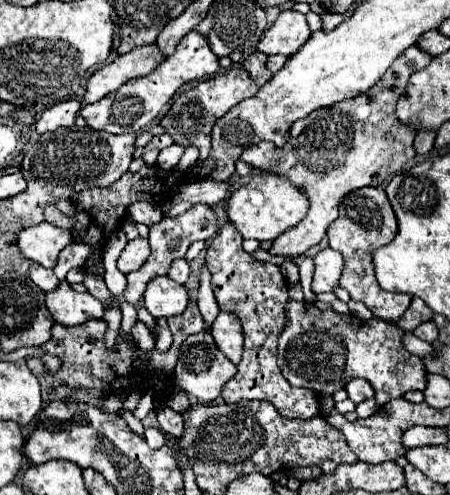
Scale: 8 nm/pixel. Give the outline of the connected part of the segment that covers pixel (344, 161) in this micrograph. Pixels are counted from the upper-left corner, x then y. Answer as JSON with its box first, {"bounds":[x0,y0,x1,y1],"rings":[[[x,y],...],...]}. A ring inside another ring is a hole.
{"bounds":[240,45,430,257],"rings":[[[412,45],[400,55],[400,59],[392,63],[380,83],[376,83],[366,93],[354,99],[338,101],[330,107],[312,111],[312,115],[304,119],[298,119],[292,125],[290,139],[282,149],[274,145],[270,147],[262,141],[248,147],[240,155],[240,161],[250,165],[254,171],[278,173],[288,177],[292,183],[298,183],[298,187],[302,187],[310,199],[308,215],[288,233],[278,235],[272,241],[268,253],[282,257],[304,255],[326,235],[328,225],[338,217],[338,205],[348,193],[368,185],[380,187],[416,155],[416,131],[400,123],[396,117],[396,101],[404,93],[410,75],[424,69],[430,61],[430,53],[422,51],[418,45]]]}

